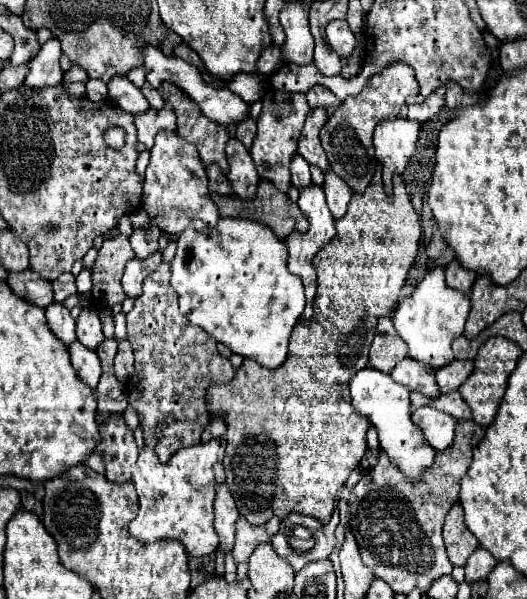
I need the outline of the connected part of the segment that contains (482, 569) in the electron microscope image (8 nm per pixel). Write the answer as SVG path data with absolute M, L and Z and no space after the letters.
M477 547L475 553L467 559L467 565L465 565L465 581L467 583L473 583L477 579L485 579L487 573L497 565L497 559L487 553L483 547Z

